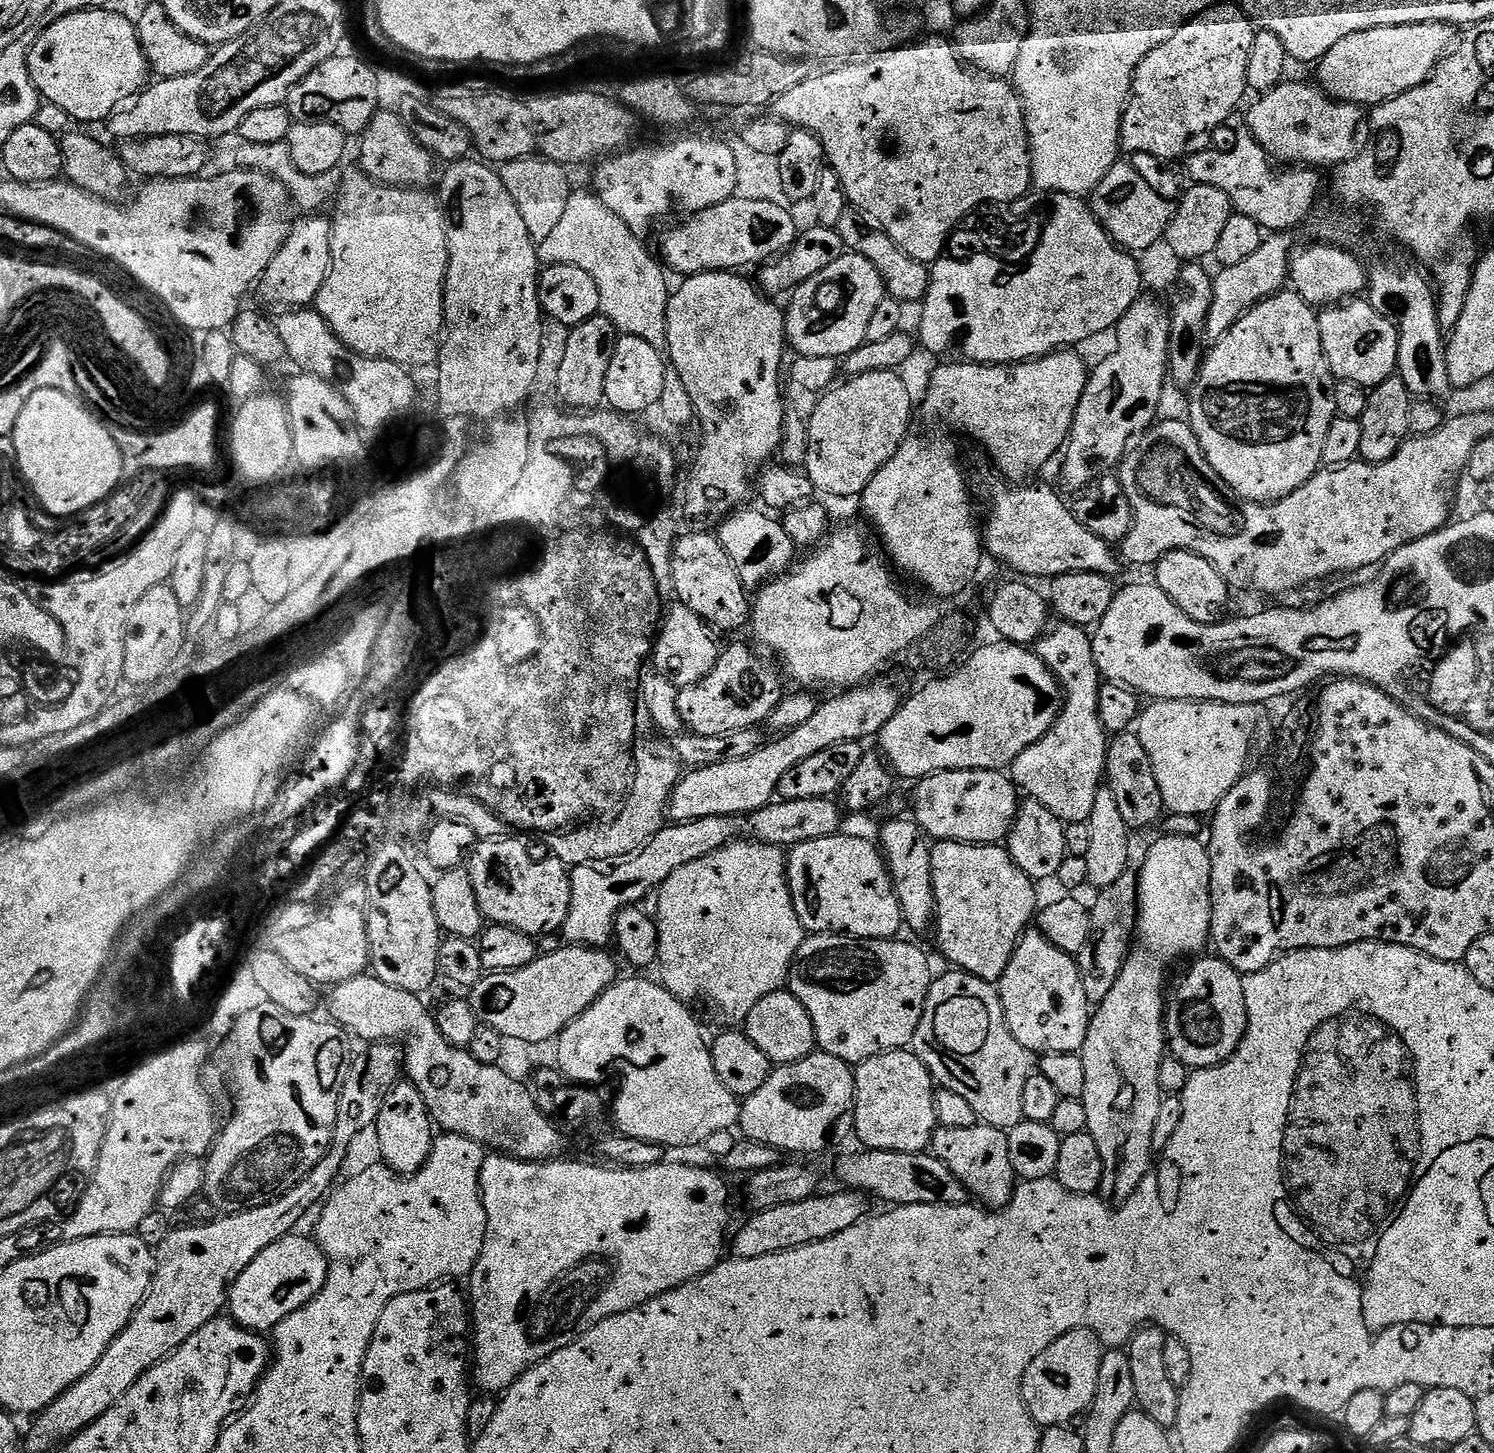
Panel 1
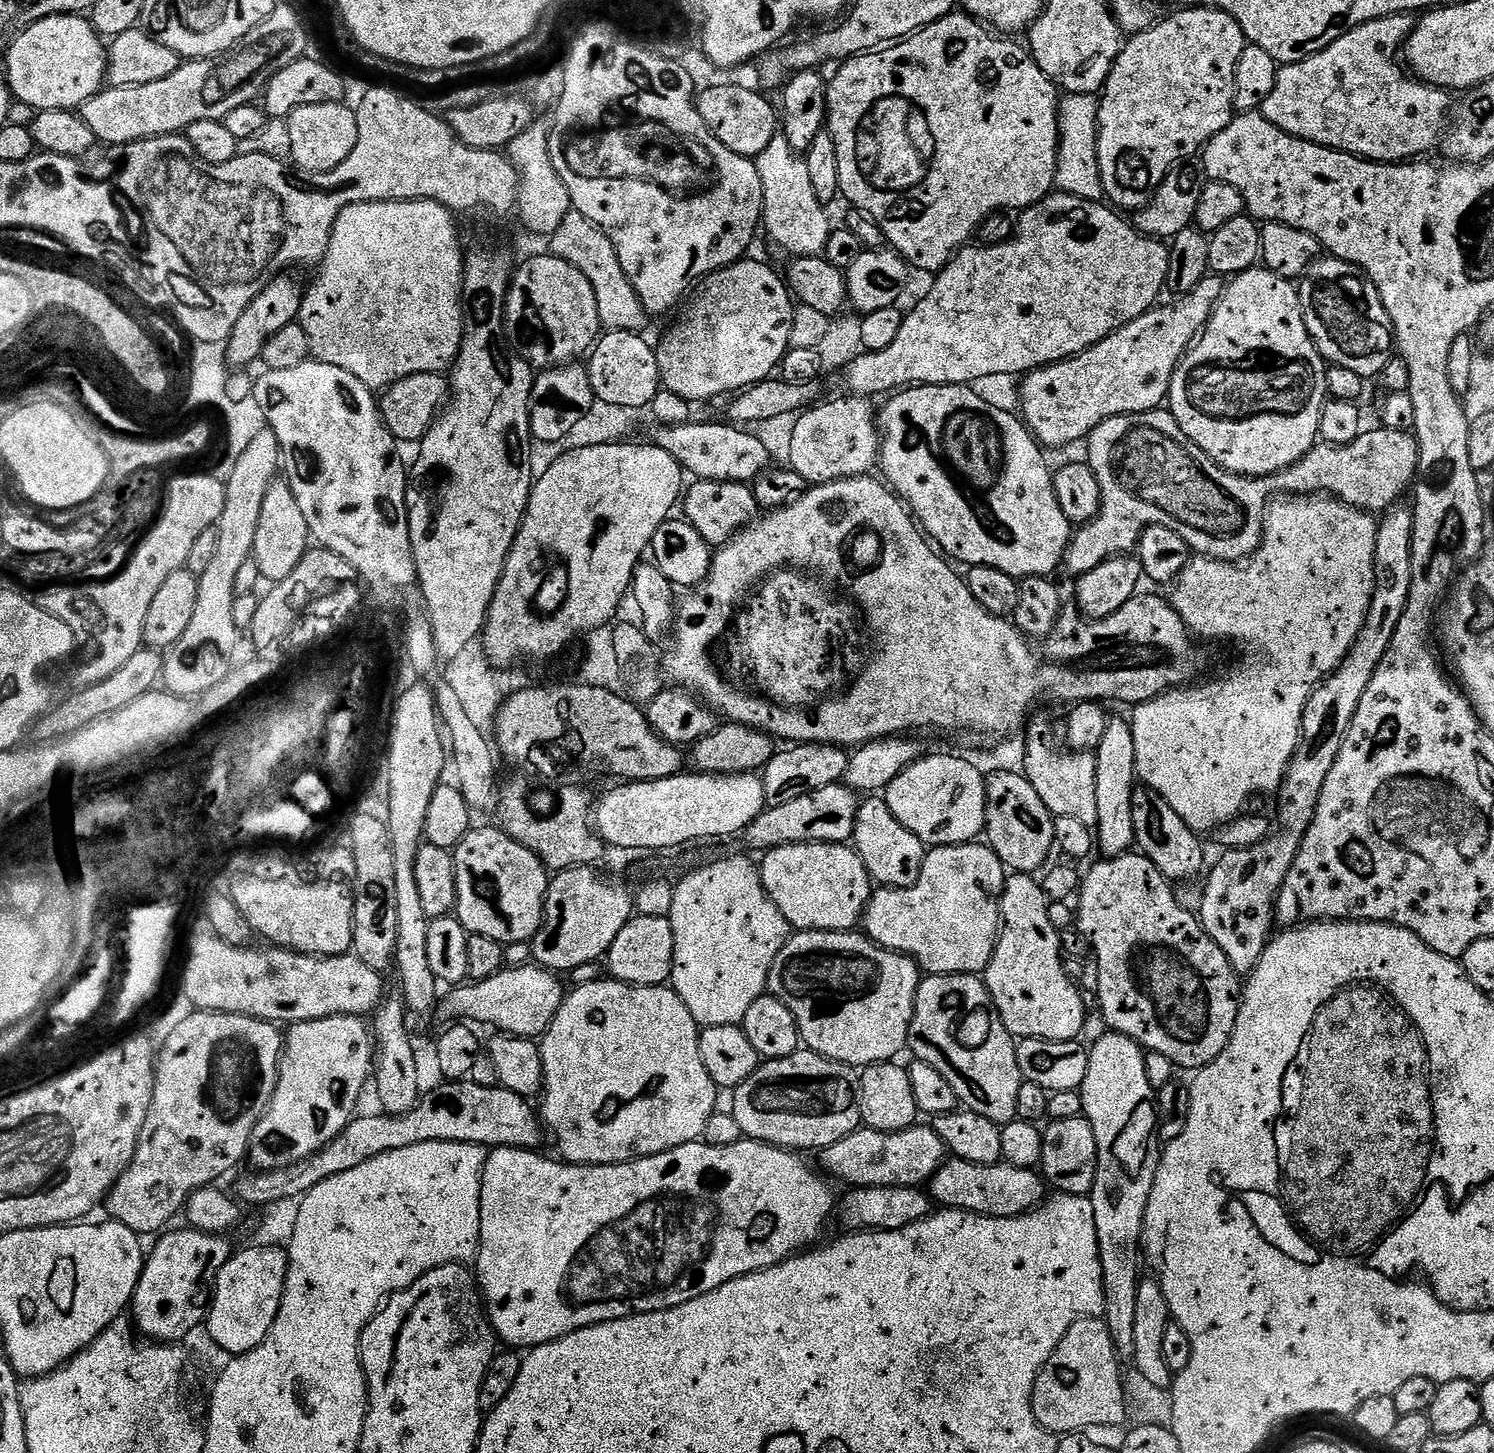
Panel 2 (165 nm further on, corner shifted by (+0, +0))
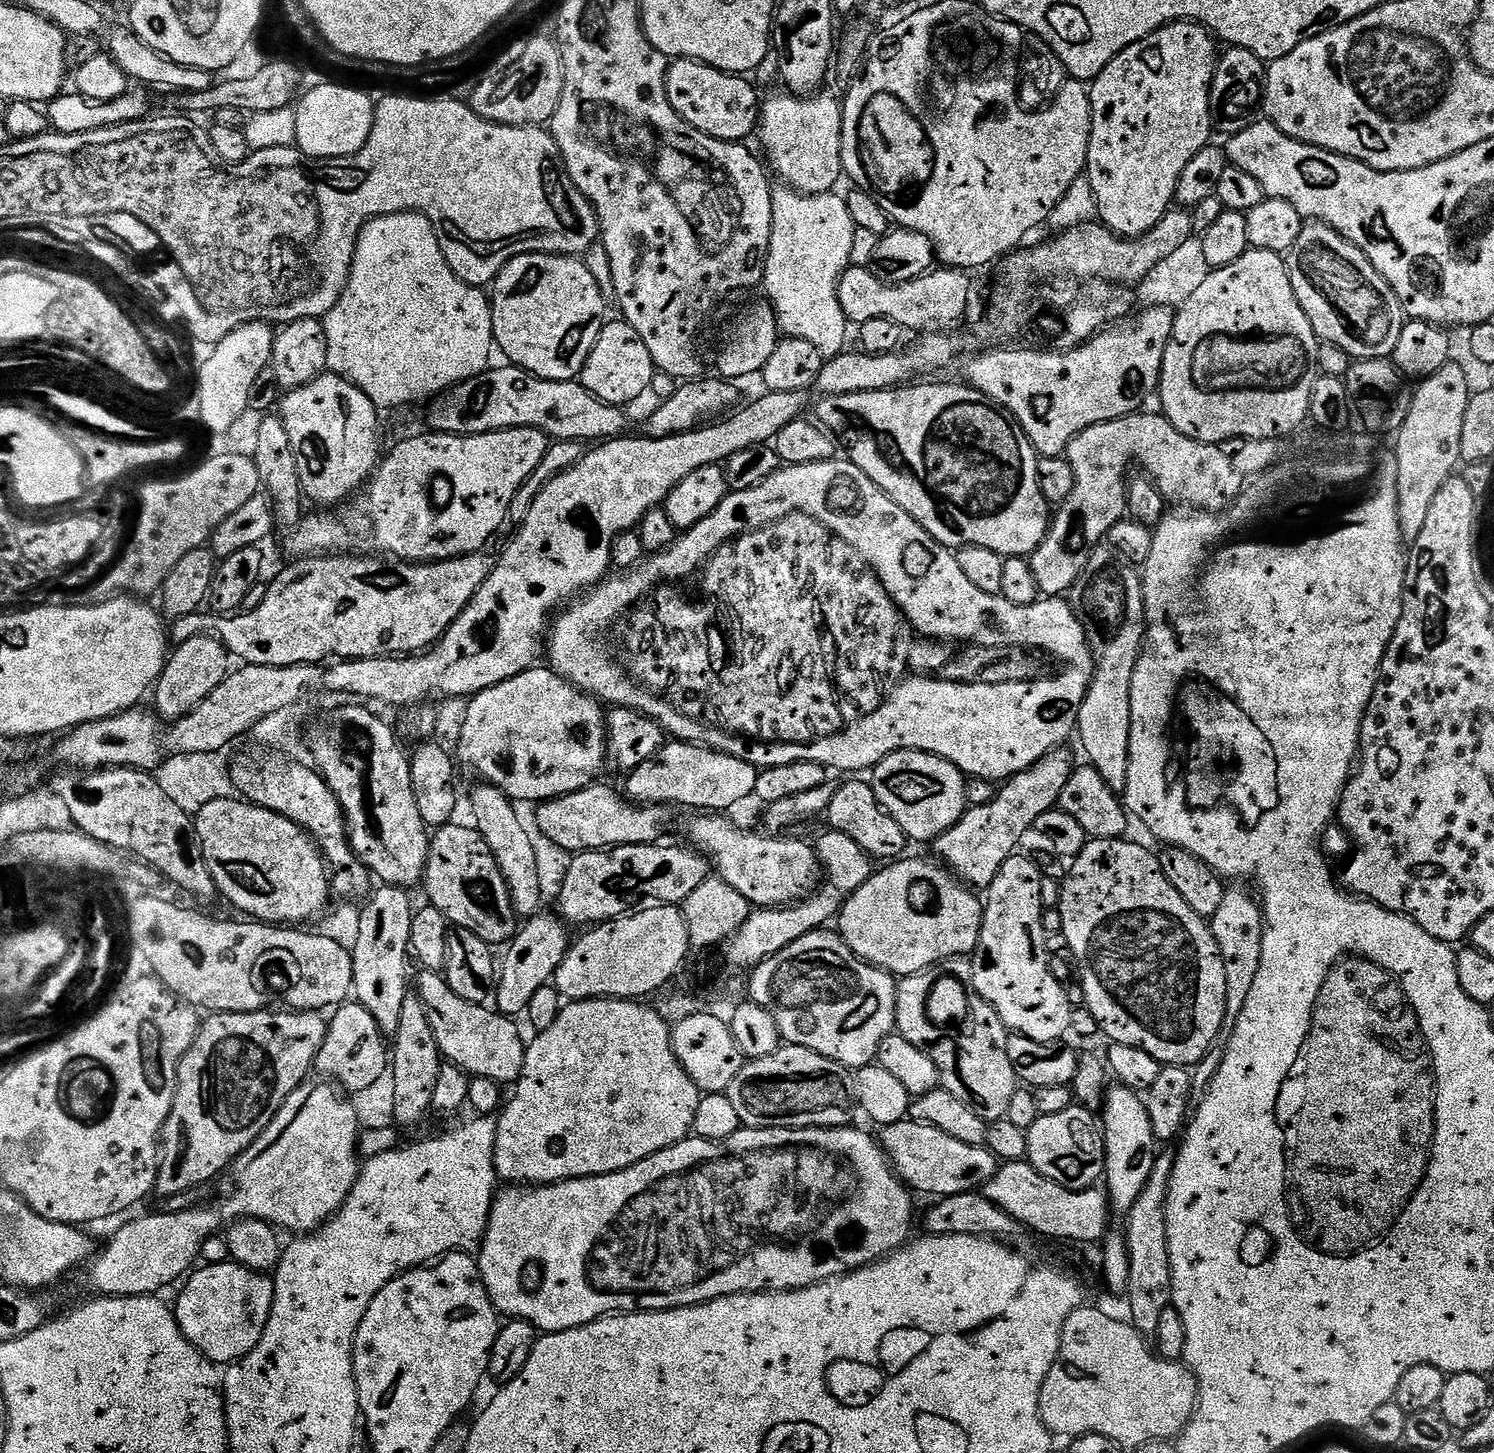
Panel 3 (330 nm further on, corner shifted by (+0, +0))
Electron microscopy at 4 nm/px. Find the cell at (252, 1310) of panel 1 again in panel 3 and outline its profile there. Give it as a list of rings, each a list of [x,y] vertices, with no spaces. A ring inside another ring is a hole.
[[[235,1262],[227,1263],[197,1267],[183,1281],[184,1289],[174,1303],[176,1321],[184,1337],[217,1366],[235,1364],[258,1346],[274,1302],[271,1275],[255,1272]]]

